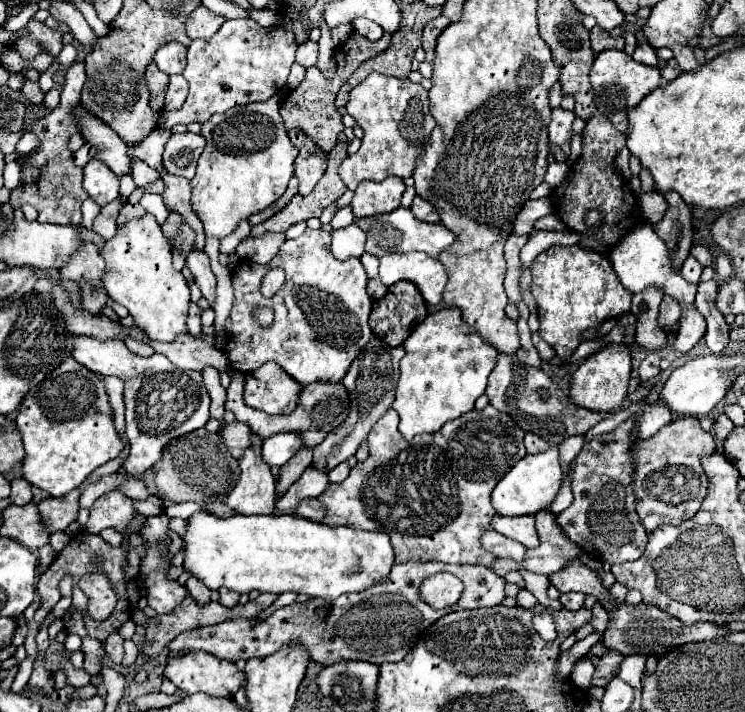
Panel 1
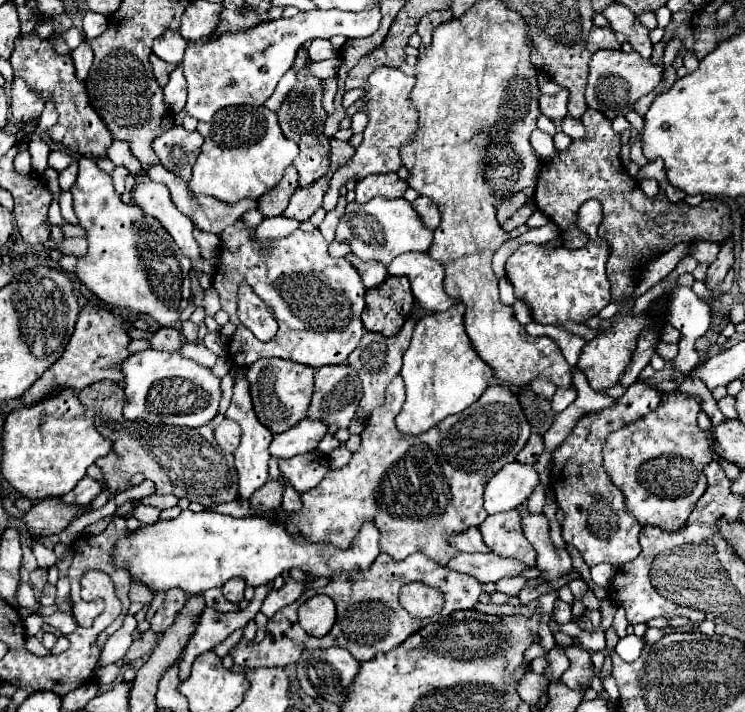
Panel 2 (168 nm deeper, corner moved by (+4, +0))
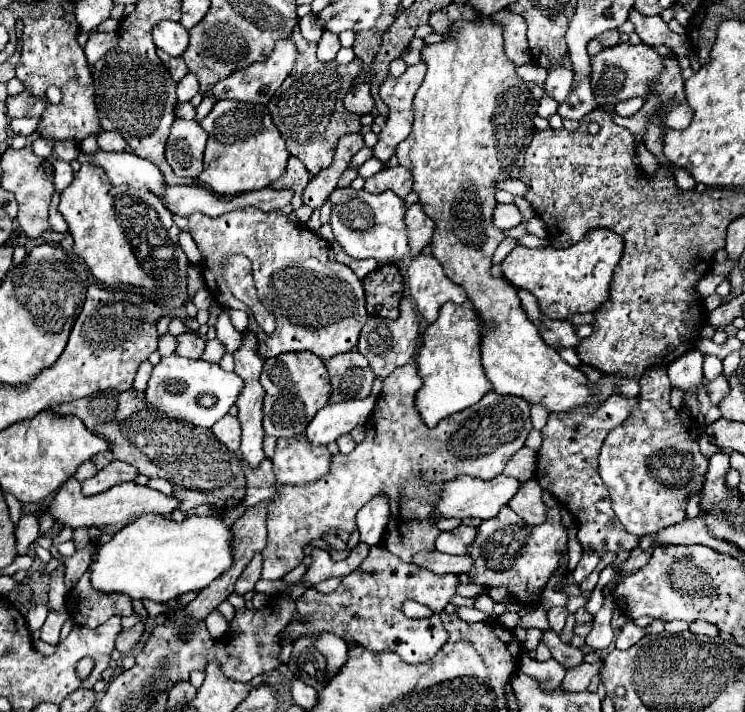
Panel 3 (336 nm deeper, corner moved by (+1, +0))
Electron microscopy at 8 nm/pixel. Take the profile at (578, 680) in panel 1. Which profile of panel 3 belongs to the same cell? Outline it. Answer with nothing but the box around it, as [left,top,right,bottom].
[520,652,566,688]

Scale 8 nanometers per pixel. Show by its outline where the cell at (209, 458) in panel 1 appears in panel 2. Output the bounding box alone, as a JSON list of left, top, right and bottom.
[79,380,237,508]

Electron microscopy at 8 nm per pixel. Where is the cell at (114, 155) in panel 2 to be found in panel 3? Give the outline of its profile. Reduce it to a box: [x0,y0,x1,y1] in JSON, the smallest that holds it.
[98,130,126,152]

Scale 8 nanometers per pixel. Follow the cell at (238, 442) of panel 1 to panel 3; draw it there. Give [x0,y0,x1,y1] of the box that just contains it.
[212,414,240,452]

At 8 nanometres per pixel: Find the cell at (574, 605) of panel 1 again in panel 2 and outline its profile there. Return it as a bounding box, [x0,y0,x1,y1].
[553,600,573,624]

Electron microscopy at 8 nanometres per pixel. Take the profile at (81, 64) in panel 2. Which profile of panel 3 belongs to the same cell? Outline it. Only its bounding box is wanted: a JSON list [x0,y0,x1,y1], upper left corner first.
[84,32,118,66]

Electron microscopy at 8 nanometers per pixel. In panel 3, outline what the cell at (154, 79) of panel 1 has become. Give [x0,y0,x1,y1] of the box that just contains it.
[158,52,188,82]

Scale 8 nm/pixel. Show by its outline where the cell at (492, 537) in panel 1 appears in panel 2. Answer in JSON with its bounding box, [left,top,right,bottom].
[451,528,489,552]

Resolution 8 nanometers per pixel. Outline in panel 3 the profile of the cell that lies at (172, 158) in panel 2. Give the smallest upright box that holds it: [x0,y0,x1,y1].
[166,120,208,178]

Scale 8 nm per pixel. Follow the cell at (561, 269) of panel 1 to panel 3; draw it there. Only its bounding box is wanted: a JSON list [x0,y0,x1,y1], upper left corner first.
[500,228,624,320]

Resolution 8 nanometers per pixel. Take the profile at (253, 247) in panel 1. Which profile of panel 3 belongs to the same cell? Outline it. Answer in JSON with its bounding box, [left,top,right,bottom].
[290,204,314,226]

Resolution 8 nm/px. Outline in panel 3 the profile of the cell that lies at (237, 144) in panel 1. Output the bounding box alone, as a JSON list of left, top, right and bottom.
[198,100,290,194]

